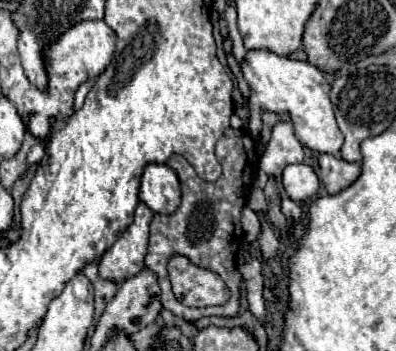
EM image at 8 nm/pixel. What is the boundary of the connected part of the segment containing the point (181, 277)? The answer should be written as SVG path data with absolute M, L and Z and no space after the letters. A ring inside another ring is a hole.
M185 256L171 258L167 268L173 294L185 306L221 306L231 296L215 272L191 264Z

